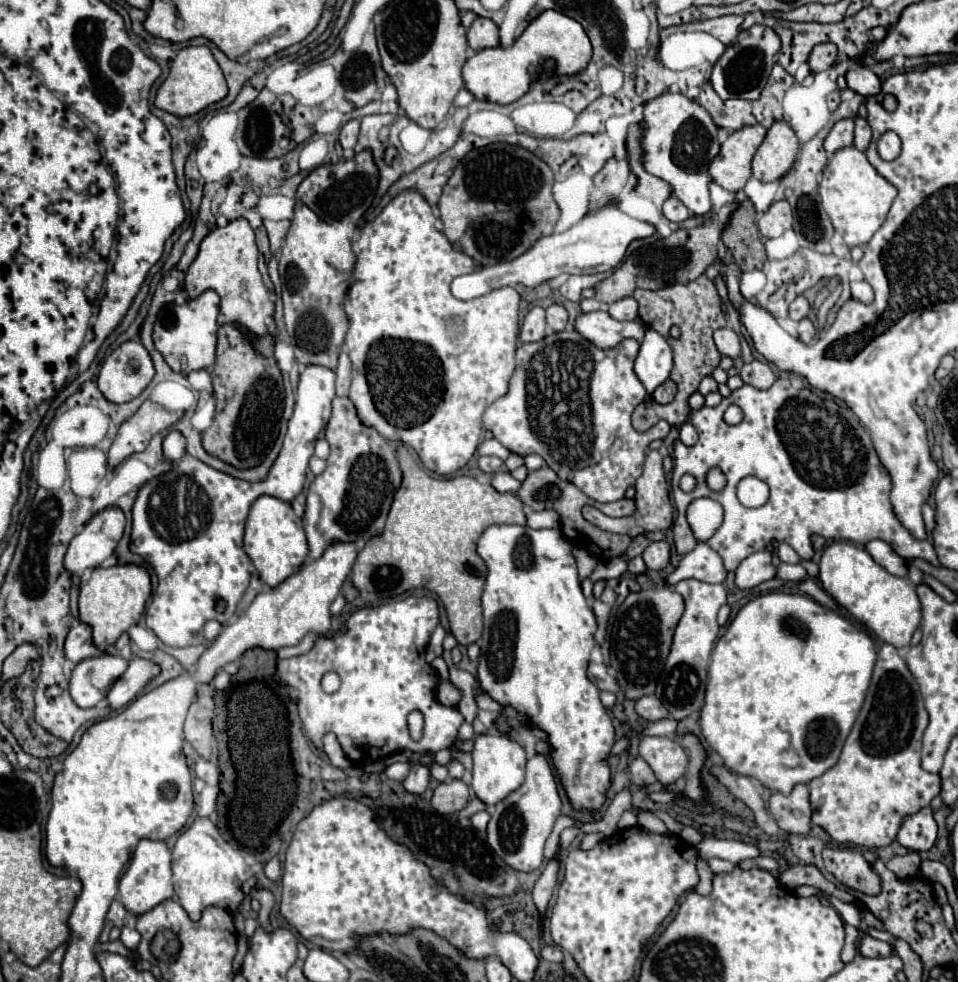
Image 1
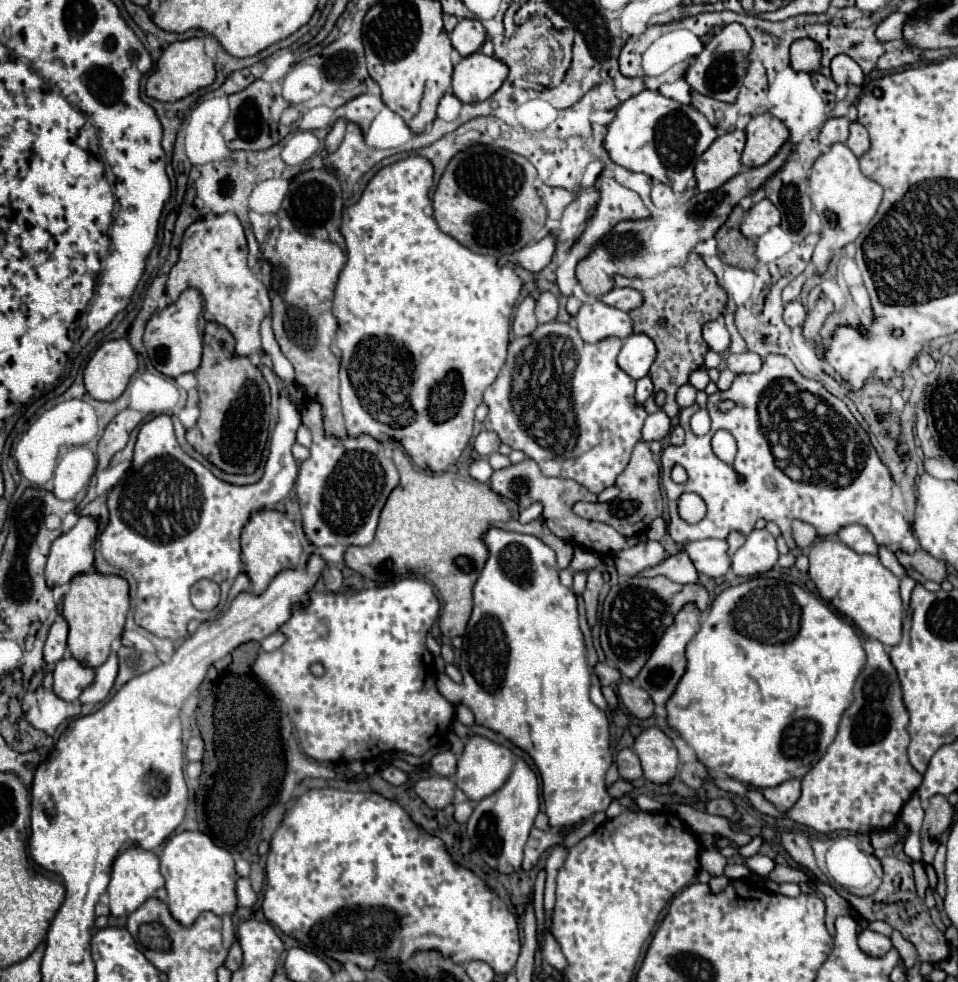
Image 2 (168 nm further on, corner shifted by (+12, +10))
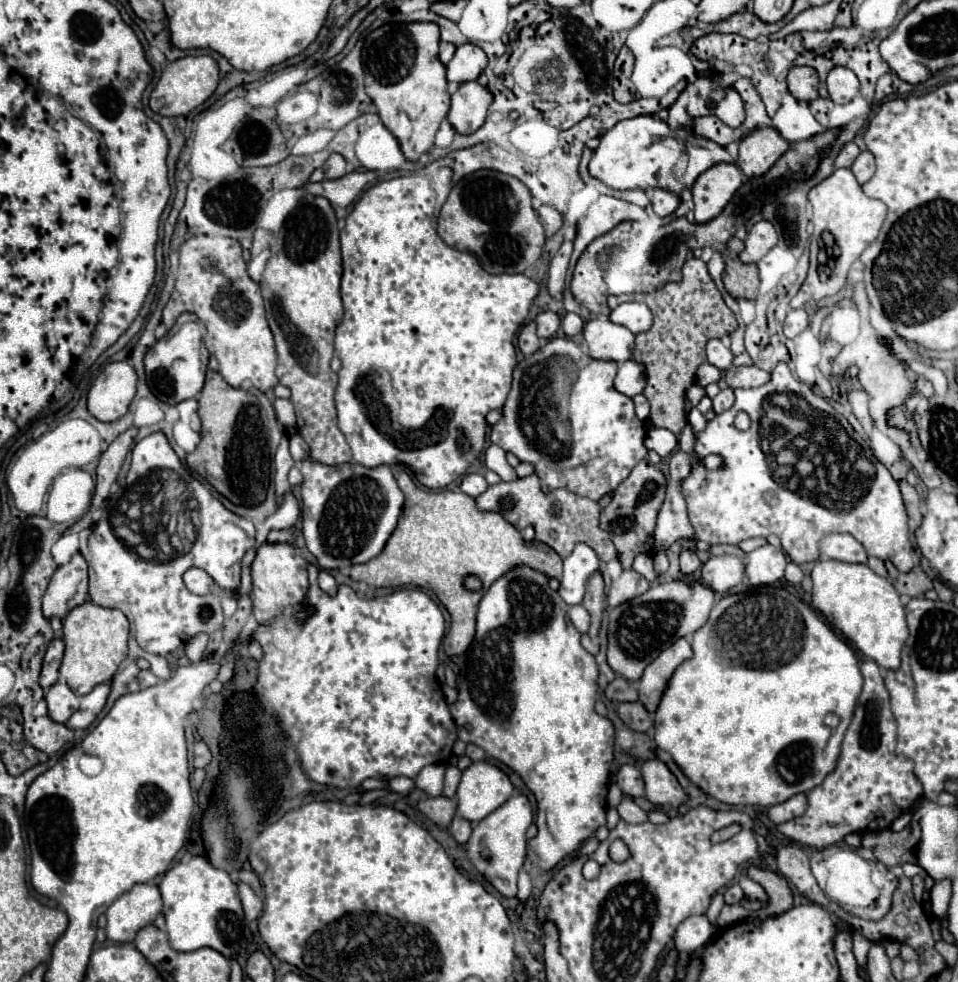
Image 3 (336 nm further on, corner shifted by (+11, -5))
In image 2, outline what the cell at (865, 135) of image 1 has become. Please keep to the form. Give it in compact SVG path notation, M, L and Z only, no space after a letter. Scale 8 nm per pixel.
M851 122L847 146L853 150L855 156L861 156L861 154L865 154L869 150L869 134L867 134L867 130L865 130L863 124Z

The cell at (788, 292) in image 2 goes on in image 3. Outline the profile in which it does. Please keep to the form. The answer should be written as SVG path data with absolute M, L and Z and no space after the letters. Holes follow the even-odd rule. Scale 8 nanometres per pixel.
M836 169L828 179L824 179L808 193L808 201L812 205L812 223L814 223L814 233L810 243L810 269L806 281L802 283L800 291L790 303L792 307L802 307L808 301L820 301L824 297L836 295L846 285L850 265L878 237L878 231L886 219L886 205L878 199L866 197L850 169ZM824 233L830 233L834 241L826 243L822 237ZM832 255L834 255L832 263L820 261L820 257L826 259ZM822 269L830 269L830 275L826 275L824 279L820 277Z

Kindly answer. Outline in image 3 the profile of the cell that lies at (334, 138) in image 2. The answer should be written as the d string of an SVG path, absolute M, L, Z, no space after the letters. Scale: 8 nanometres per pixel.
M332 153L330 157L328 157L328 161L324 163L324 175L326 175L326 179L340 179L340 177L344 177L346 175L346 171L348 171L348 165L346 165L346 161L344 161L344 157L342 155L338 155L338 153Z

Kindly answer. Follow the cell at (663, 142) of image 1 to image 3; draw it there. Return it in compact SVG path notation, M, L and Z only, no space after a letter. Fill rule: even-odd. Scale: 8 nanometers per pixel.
M642 115L616 123L600 137L600 145L588 163L588 171L612 189L662 187L680 193L682 185L690 187L700 173L718 163L734 163L730 153L724 147L718 147L718 143L694 135L690 129L670 131L662 119ZM680 143L682 153L678 153Z

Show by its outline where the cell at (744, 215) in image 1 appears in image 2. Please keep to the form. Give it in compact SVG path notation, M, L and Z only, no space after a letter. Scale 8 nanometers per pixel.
M735 206L733 212L729 214L727 222L717 230L715 240L717 240L719 256L725 264L749 270L757 264L755 242L741 234L741 230L739 230L741 218L743 218L743 208Z

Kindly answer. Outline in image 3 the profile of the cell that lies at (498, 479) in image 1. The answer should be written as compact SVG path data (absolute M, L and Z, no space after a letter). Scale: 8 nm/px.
M478 473L466 475L466 477L462 479L462 485L460 485L460 489L462 489L466 495L470 495L470 497L482 495L482 491L486 491L486 487L488 487L486 479L484 479L482 475L478 475Z

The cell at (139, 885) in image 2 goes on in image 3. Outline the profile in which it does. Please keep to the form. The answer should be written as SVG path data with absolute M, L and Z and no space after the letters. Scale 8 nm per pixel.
M140 883L134 885L132 891L118 897L106 911L106 937L108 941L122 945L132 943L136 933L154 923L158 913L162 911L162 897L156 885Z

